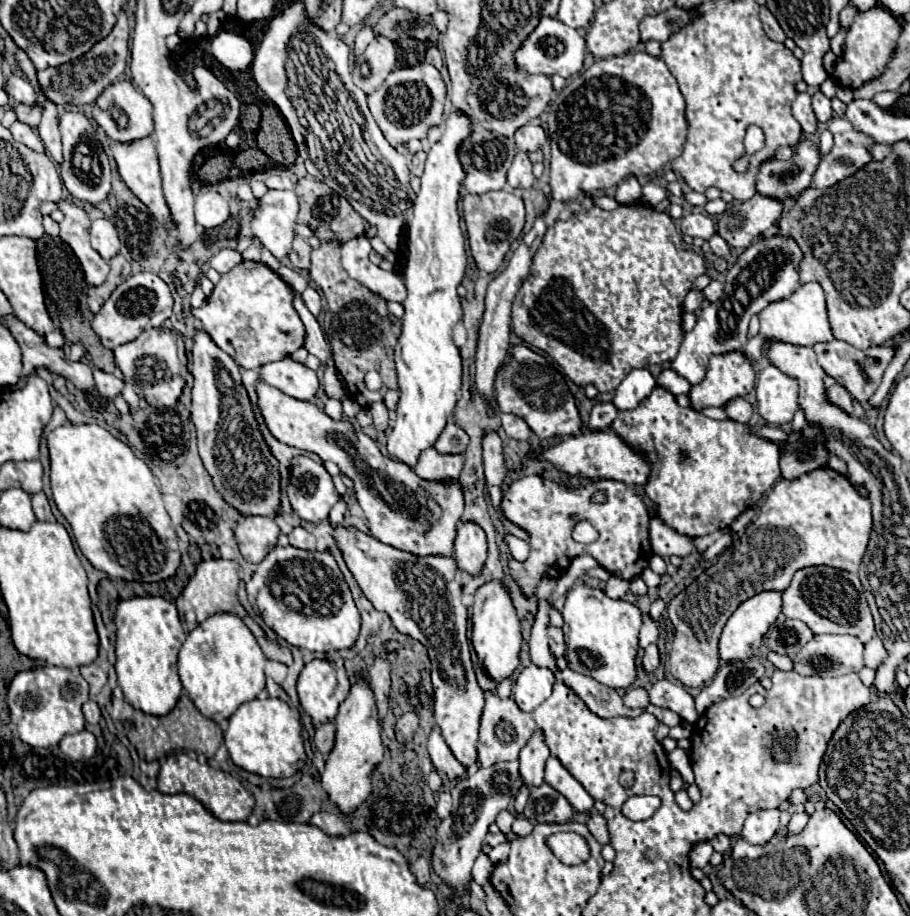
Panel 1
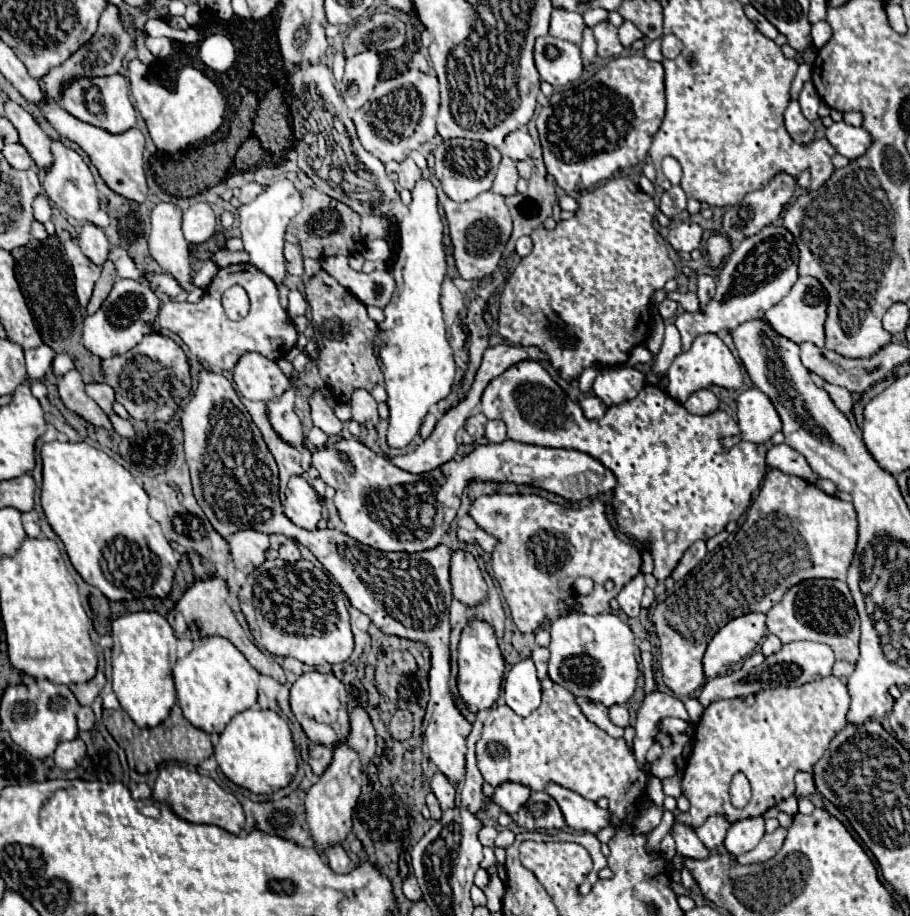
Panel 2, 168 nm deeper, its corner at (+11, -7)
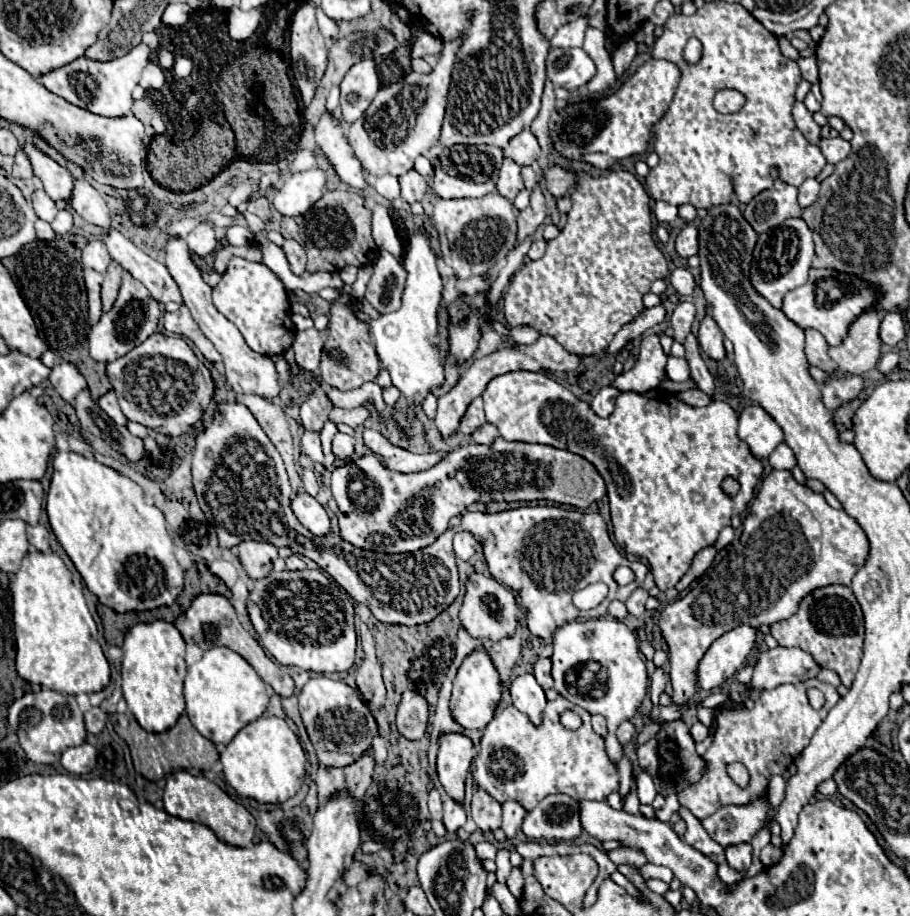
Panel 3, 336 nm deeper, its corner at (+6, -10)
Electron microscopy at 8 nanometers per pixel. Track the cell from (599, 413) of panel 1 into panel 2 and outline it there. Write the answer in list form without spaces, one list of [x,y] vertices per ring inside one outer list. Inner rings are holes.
[[[586,396],[582,402],[580,402],[580,408],[584,412],[584,416],[588,420],[596,420],[596,418],[602,418],[604,412],[606,412],[606,404],[598,398],[598,396]]]

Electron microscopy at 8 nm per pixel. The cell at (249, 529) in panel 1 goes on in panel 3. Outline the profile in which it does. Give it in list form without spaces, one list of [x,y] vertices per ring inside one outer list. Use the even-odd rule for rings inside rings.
[[[243,541],[237,545],[237,557],[251,579],[263,579],[273,569],[277,547],[267,541]]]

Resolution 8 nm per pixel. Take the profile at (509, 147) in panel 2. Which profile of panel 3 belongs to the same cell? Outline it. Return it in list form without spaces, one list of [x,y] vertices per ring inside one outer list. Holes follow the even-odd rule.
[[[525,127],[525,131],[521,131],[519,135],[515,135],[509,145],[503,149],[503,153],[507,157],[511,157],[517,165],[533,165],[537,161],[537,157],[541,155],[541,147],[535,139],[535,135]]]

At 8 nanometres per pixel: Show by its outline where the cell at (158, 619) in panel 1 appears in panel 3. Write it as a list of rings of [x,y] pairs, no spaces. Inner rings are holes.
[[[137,623],[125,635],[123,643],[123,695],[129,711],[139,725],[151,733],[171,729],[179,715],[185,711],[183,679],[185,679],[185,641],[173,623]]]

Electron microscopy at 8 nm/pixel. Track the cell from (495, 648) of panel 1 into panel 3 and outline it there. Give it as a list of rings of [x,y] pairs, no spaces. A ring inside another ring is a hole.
[[[485,649],[473,651],[457,671],[453,681],[453,695],[451,695],[451,715],[463,729],[485,729],[487,723],[493,719],[497,703],[501,699],[501,681],[497,669],[493,667]]]

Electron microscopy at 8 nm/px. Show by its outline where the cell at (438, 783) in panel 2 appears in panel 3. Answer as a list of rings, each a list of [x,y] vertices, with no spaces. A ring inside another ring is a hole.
[[[443,795],[443,809],[445,809],[445,815],[443,815],[443,825],[449,833],[457,833],[463,825],[465,825],[465,811],[463,811],[463,805],[459,803],[453,803],[453,799],[449,799],[447,795]]]

